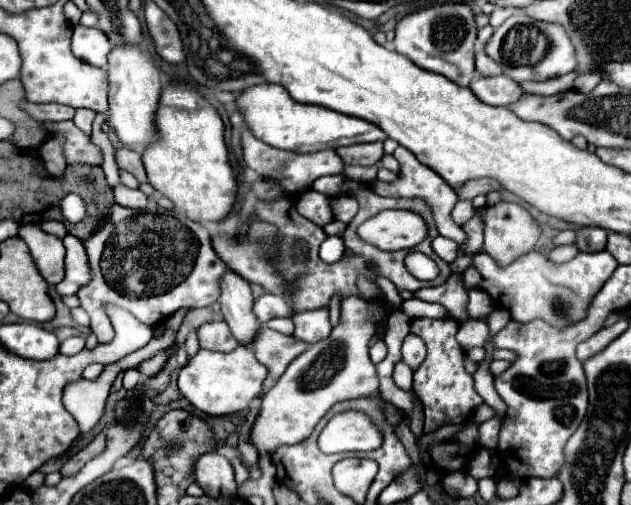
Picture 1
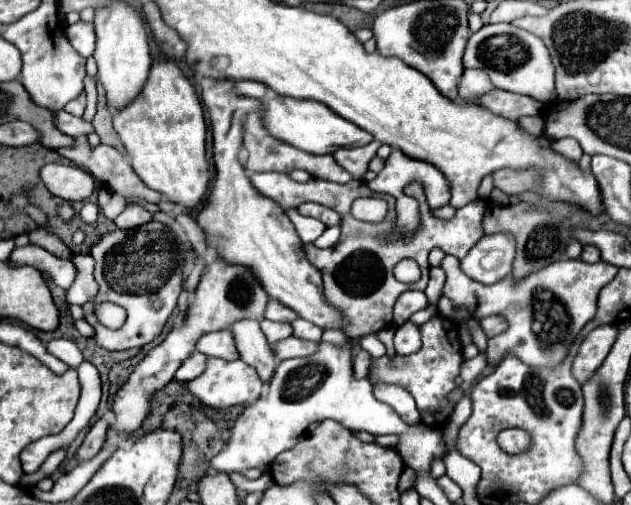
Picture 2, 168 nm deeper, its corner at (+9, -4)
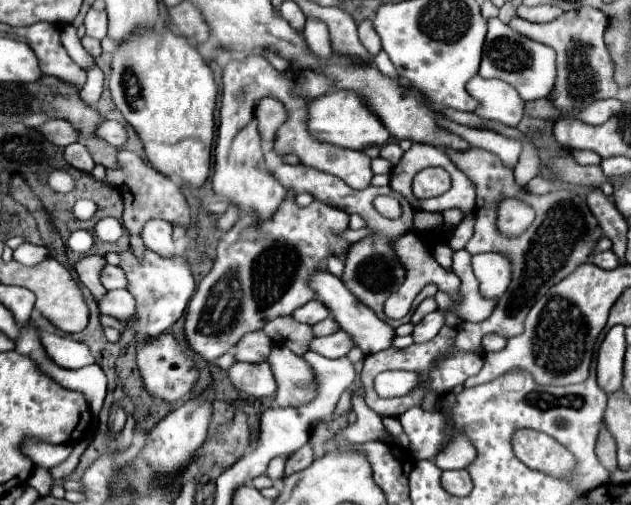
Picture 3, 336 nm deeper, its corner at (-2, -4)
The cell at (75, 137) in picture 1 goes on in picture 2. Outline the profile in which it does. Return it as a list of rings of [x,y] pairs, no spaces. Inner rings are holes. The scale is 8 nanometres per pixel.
[[[76,137],[76,139],[74,139],[74,147],[62,147],[62,149],[58,149],[58,153],[60,153],[62,157],[66,157],[68,161],[72,161],[76,167],[88,171],[94,179],[102,181],[108,189],[112,189],[112,191],[116,191],[118,195],[122,195],[122,197],[126,199],[126,205],[136,205],[138,199],[144,199],[146,203],[158,205],[160,199],[162,199],[160,193],[152,191],[150,187],[146,187],[146,185],[140,181],[140,177],[134,173],[134,169],[132,169],[132,165],[130,165],[130,161],[128,161],[124,155],[120,155],[114,147],[98,145],[96,149],[92,149],[92,147],[88,145],[88,139]]]

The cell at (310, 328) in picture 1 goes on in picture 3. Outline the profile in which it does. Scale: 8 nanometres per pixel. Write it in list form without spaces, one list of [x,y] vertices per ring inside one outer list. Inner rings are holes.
[[[327,317],[327,319],[323,319],[323,321],[319,321],[319,323],[313,325],[313,333],[315,333],[315,337],[331,335],[331,333],[335,333],[337,329],[339,329],[339,327],[337,327],[337,323],[335,323],[331,317]]]

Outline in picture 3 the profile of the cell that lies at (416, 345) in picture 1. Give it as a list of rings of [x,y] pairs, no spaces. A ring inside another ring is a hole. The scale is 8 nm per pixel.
[[[441,311],[429,313],[427,317],[423,317],[421,323],[415,325],[413,341],[415,343],[427,343],[427,341],[431,341],[439,333],[439,329],[443,327],[443,323],[445,323],[445,319],[443,319],[443,313]]]

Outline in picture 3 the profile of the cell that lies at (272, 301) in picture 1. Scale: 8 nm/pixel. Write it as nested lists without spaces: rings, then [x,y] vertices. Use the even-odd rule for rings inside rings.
[[[315,299],[293,311],[293,319],[299,323],[307,323],[307,325],[315,325],[327,317],[329,317],[329,311]]]

